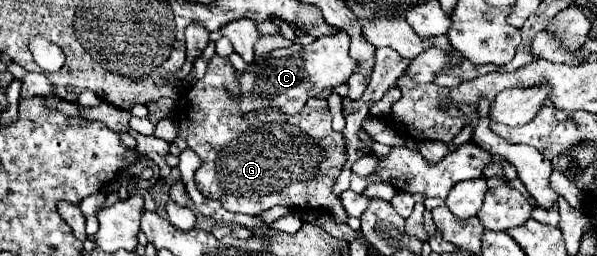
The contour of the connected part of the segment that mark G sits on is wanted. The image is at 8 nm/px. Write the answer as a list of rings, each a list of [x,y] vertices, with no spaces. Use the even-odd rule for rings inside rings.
[[[213,55],[207,73],[199,79],[179,101],[175,107],[175,123],[177,135],[183,137],[193,149],[199,159],[203,161],[201,167],[195,171],[195,185],[197,189],[207,195],[209,199],[219,201],[227,211],[245,213],[245,215],[259,215],[275,205],[295,209],[295,211],[315,211],[327,213],[341,223],[347,223],[349,215],[341,205],[341,197],[333,193],[333,185],[341,175],[347,163],[347,149],[343,133],[333,131],[331,127],[331,113],[325,99],[309,99],[305,109],[299,115],[285,115],[275,107],[241,113],[239,101],[233,99],[233,93],[241,93],[239,75],[233,71],[229,59]]]

